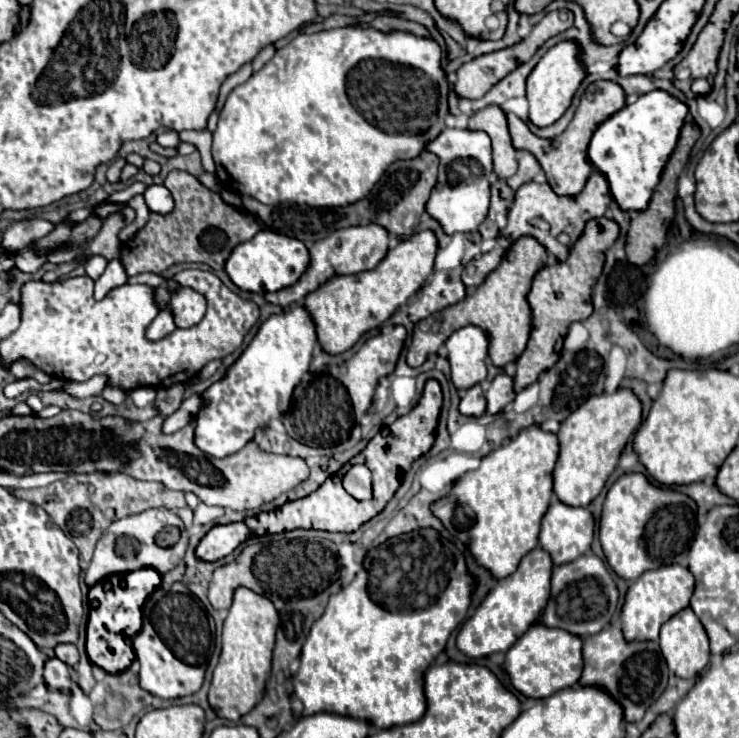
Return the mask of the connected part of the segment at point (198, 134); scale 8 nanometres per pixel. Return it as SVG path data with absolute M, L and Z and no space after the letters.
M206 129L206 131L194 131L184 130L179 133L180 140L193 144L199 151L203 169L206 169L208 173L214 173L214 161L212 161L212 153L210 153L210 147L212 147L212 133Z

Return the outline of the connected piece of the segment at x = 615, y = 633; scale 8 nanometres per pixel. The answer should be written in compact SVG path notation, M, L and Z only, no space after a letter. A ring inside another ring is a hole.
M608 625L596 635L584 639L584 673L580 685L598 685L606 689L622 707L624 721L640 721L644 711L662 695L668 685L668 667L656 641L626 641L624 633L616 625Z

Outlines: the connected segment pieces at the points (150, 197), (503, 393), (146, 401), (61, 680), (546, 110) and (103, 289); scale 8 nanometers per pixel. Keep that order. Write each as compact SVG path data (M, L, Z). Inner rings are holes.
M150 185L144 191L144 199L146 199L146 205L150 207L152 213L168 215L174 209L172 195L170 195L170 191L164 185Z
M496 375L486 391L486 403L490 413L500 413L508 403L512 403L516 397L512 389L512 379L508 375Z
M138 387L132 389L132 393L128 391L128 399L136 405L136 407L148 407L156 397L156 391L152 387Z
M56 657L46 661L46 679L50 683L56 683L58 685L56 689L70 689L70 685L72 685L70 669L66 673L66 665L60 659L56 659ZM64 683L68 683L68 685L64 685Z
M562 41L562 43L554 45L552 49L548 49L546 55L538 61L538 65L528 75L528 79L526 79L526 99L530 103L528 119L536 127L548 127L548 125L556 123L564 115L564 111L570 107L570 101L572 101L580 81L586 75L582 63L578 61L576 51L578 51L576 43Z
M112 259L106 267L106 271L102 273L102 277L96 281L94 285L94 297L100 301L104 299L112 289L124 285L128 281L128 275L120 263L120 259Z

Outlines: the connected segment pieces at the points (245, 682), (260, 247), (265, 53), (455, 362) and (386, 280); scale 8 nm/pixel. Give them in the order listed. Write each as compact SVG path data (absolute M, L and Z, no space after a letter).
M246 587L236 589L234 603L224 621L222 655L214 669L214 679L208 693L210 707L216 711L218 717L224 717L228 721L240 721L242 715L246 715L256 703L262 701L264 685L270 677L272 649L278 623L280 617L270 599L256 595Z
M260 231L250 241L240 243L232 249L224 265L224 271L234 281L234 285L238 285L242 291L266 293L294 285L300 279L300 275L306 271L306 267L308 267L308 249L304 247L302 241L272 231Z
M268 45L268 47L264 47L260 53L258 53L258 57L252 61L252 67L254 67L254 71L258 71L262 65L266 65L270 59L272 59L272 55L274 55L274 47L272 45Z
M468 325L452 333L446 341L452 383L458 391L466 391L486 379L488 337L480 327Z
M432 231L414 233L412 237L400 241L394 249L390 249L376 269L356 275L338 275L316 291L308 293L304 307L316 325L316 335L322 349L328 355L344 353L352 345L356 345L356 341L366 331L376 329L386 319L390 319L390 315L426 283L426 277L434 267L436 249L438 245Z

